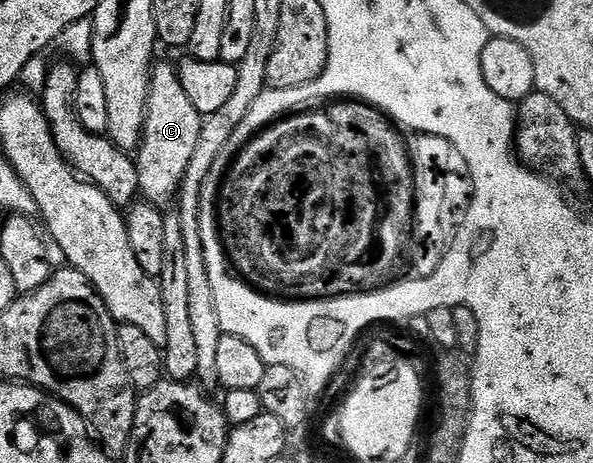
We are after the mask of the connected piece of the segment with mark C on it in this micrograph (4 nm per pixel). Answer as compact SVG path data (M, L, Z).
M154 64L145 126L141 143L135 150L140 196L150 205L165 207L181 192L183 175L187 175L187 163L191 163L191 154L195 152L202 120L201 113L195 111L195 103L187 99L187 91L183 89L176 68L172 64Z

